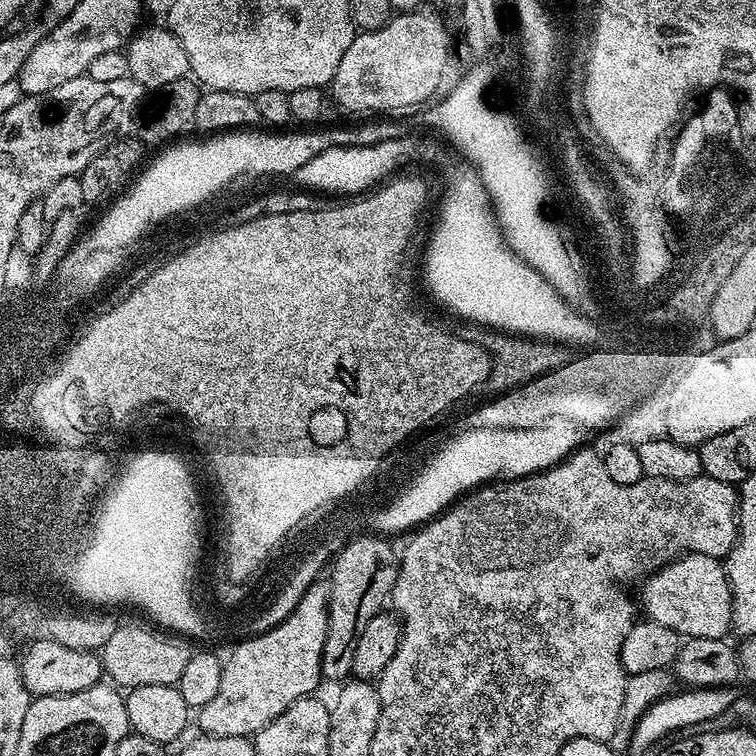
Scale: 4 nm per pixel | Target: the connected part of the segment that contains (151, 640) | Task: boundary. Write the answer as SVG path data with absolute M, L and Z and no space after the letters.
M121 623L114 630L114 635L107 640L106 646L100 649L98 655L103 675L117 689L131 690L138 686L176 686L186 666L189 665L194 648L185 637L149 627Z

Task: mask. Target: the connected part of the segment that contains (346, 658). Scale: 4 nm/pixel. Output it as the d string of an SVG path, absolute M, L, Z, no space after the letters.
M376 534L361 535L349 540L331 561L332 580L327 581L328 633L320 667L325 681L343 681L351 673L354 646L358 646L358 638L362 630L366 630L366 622L370 622L370 618L377 616L389 603L398 574L398 570L392 568L392 560L398 552L387 542L387 539Z

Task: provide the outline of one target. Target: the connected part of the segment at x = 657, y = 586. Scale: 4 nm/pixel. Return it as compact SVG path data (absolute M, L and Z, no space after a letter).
M687 553L665 564L659 572L652 573L643 581L644 608L647 619L670 626L681 638L714 638L723 640L733 631L732 627L732 587L728 584L727 567L717 557Z

